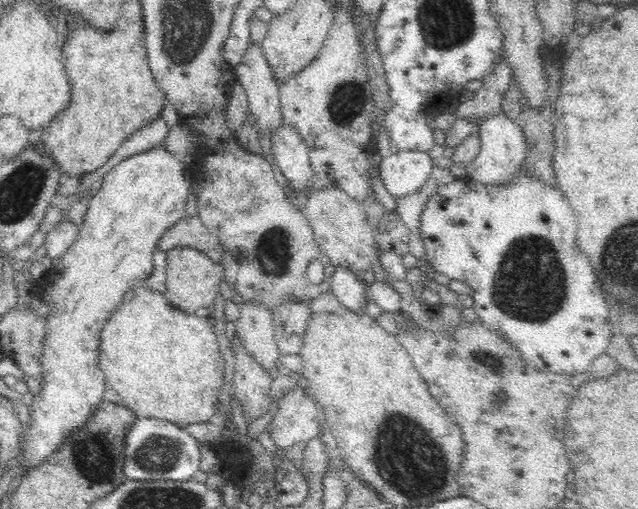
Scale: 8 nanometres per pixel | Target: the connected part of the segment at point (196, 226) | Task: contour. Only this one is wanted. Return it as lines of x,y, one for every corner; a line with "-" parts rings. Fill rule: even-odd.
186,216
170,226
161,236
157,248
164,253
179,247
189,247
210,257
215,263
222,263
223,244
208,230
196,216

